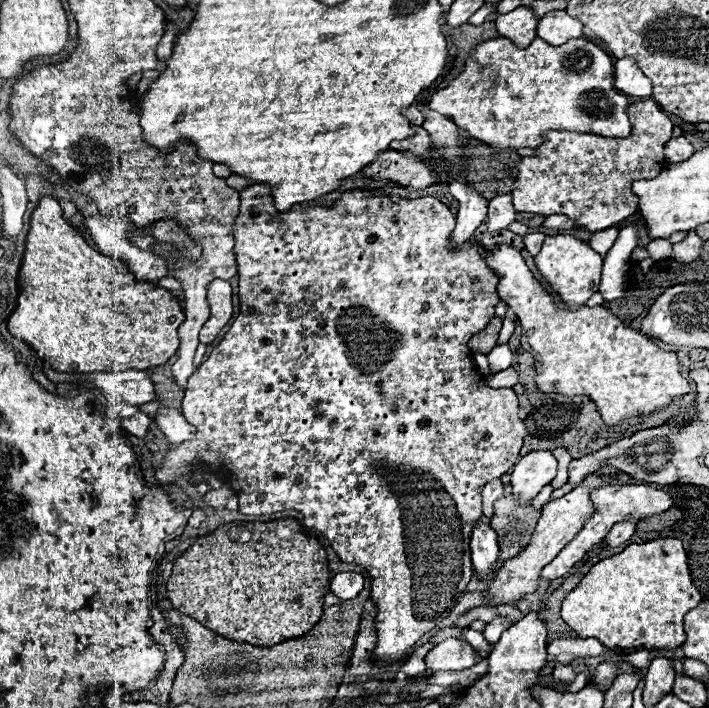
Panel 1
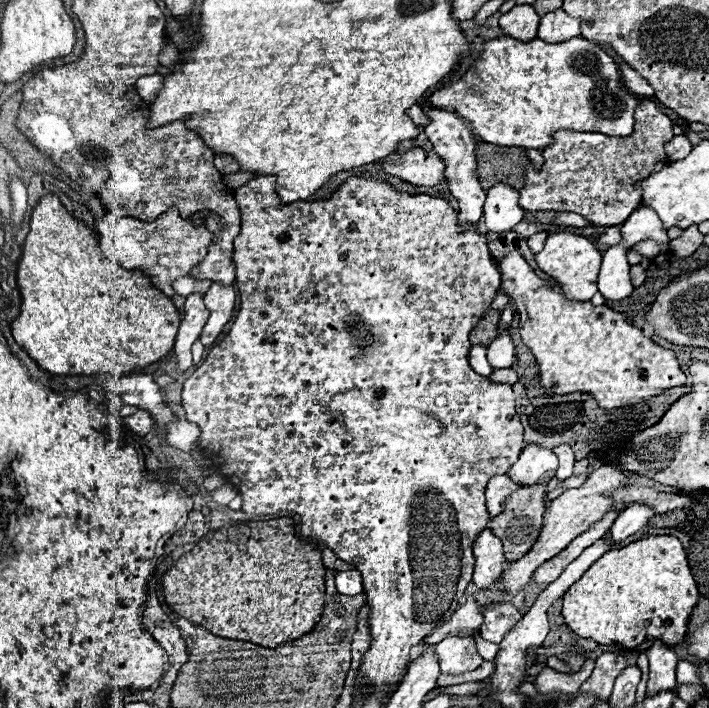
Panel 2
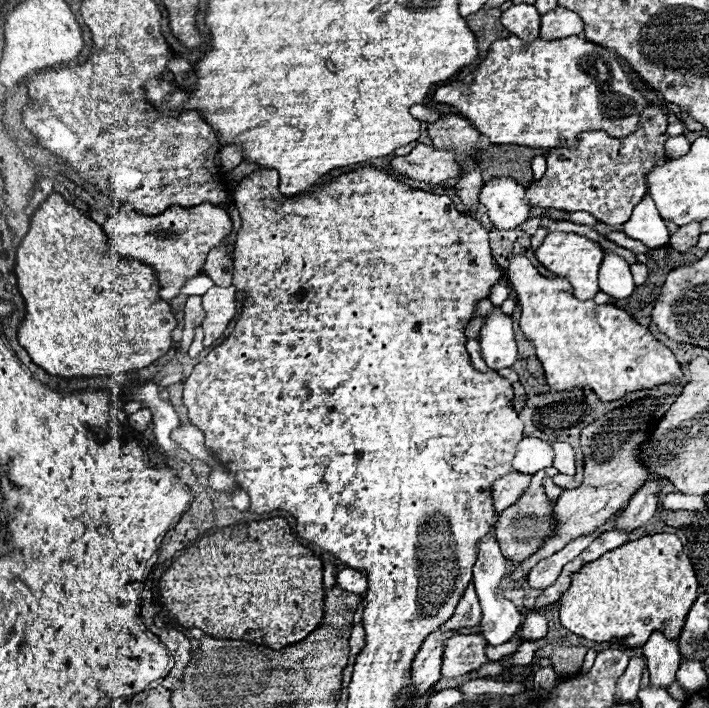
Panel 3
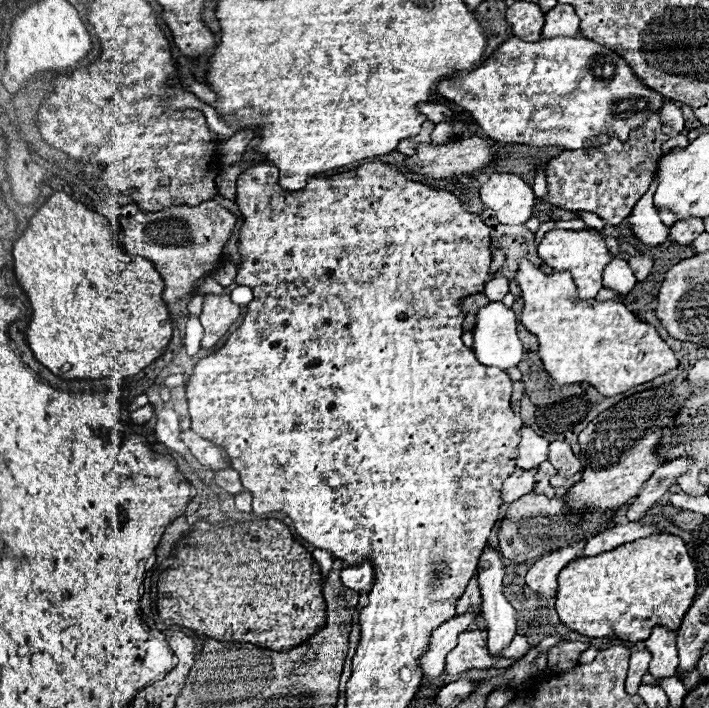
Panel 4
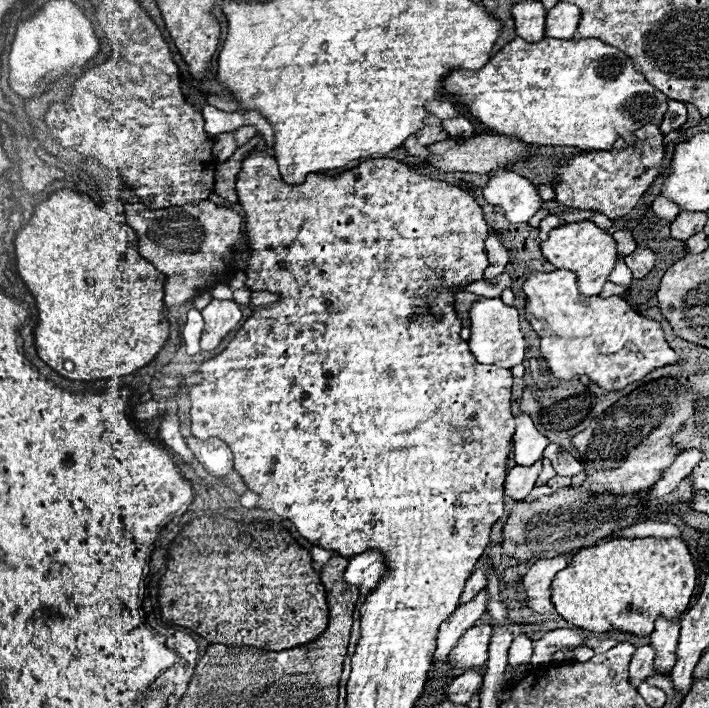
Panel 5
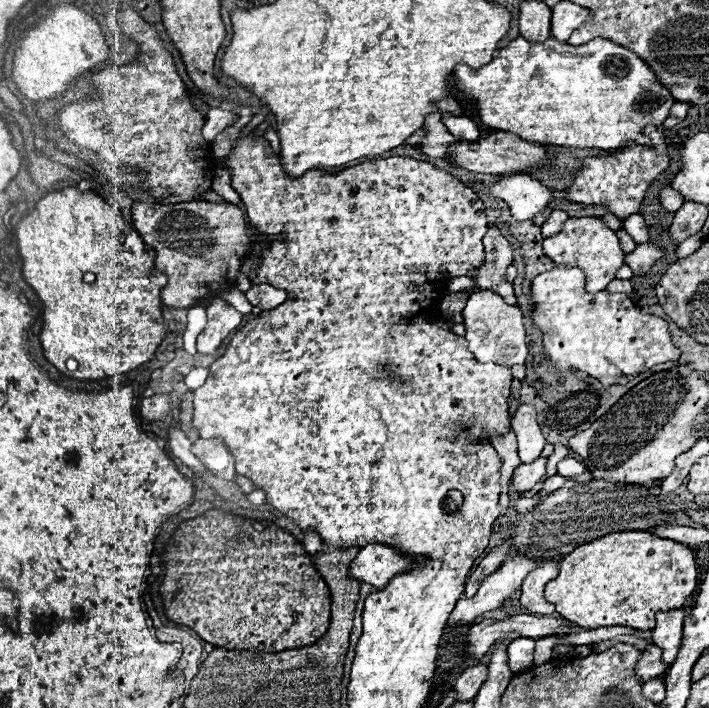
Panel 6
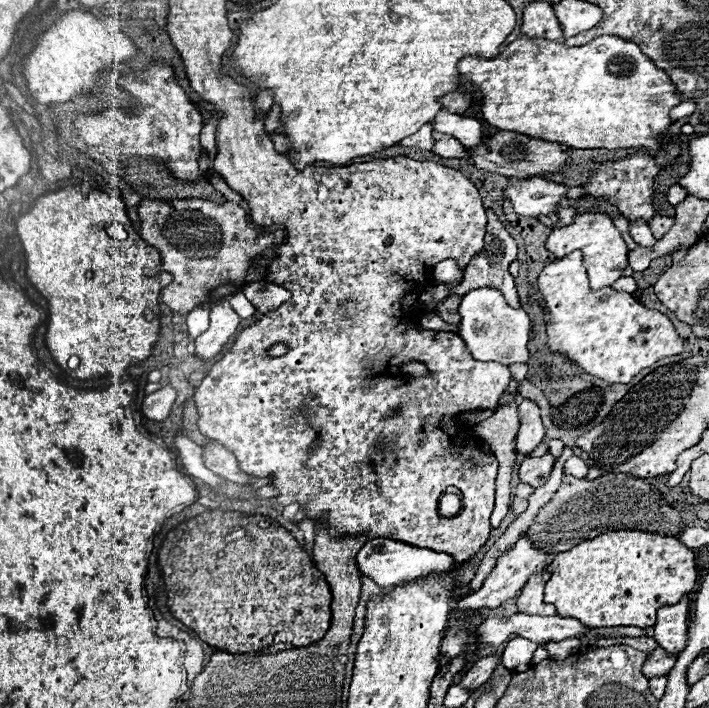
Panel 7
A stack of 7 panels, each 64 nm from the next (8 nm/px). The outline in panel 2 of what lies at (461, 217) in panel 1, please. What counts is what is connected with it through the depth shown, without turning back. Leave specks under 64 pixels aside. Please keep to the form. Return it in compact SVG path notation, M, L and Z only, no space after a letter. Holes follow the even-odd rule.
M430 110L428 112L430 122L424 126L424 132L428 134L430 142L434 144L434 152L444 160L446 164L446 182L450 188L450 194L458 200L460 204L460 212L458 212L458 220L460 220L460 232L464 232L470 224L476 226L482 212L484 212L484 202L486 202L486 194L480 188L478 180L476 180L476 160L474 160L474 148L476 148L476 136L468 130L468 126L464 124L464 120L460 120L456 114L452 112L440 112L440 110Z

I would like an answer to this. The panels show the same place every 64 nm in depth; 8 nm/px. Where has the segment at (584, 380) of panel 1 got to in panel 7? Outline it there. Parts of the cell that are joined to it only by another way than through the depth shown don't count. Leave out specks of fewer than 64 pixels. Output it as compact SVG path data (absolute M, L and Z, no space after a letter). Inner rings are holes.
M572 252L572 256L548 264L538 276L538 290L542 294L542 300L546 302L544 324L546 324L550 352L560 354L570 362L576 362L584 372L602 378L604 382L628 384L640 370L652 366L662 358L678 356L682 352L682 340L678 338L672 322L664 314L656 310L646 310L628 292L616 292L612 288L602 288L592 292L588 288L588 276L580 260L580 252Z

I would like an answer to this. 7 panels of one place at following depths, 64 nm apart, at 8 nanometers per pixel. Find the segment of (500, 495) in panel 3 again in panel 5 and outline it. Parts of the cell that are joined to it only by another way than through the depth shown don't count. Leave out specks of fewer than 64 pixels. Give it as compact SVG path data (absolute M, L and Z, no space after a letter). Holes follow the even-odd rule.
M536 462L534 466L514 466L508 476L506 476L506 482L504 482L504 496L510 498L510 500L522 500L526 498L534 484L536 484L536 478L542 470L542 462Z

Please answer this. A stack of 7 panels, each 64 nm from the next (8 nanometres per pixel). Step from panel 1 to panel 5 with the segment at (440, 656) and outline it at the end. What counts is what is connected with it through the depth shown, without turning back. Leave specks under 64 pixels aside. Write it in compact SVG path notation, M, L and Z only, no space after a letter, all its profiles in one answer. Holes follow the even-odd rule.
M480 624L468 628L448 656L450 668L480 668L488 660L488 640L492 626Z

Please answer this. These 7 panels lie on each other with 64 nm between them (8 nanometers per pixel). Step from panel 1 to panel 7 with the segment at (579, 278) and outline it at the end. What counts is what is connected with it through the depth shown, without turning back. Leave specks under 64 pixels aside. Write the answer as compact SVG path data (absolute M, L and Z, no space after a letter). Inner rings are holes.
M580 214L574 216L574 222L564 226L564 228L556 228L550 232L550 236L546 238L546 250L550 254L554 254L558 260L568 256L574 250L582 252L582 262L588 270L588 278L590 278L590 288L592 290L600 290L610 286L612 282L616 282L624 268L628 266L626 258L628 258L628 248L620 236L620 232L614 228L610 216L606 214Z

